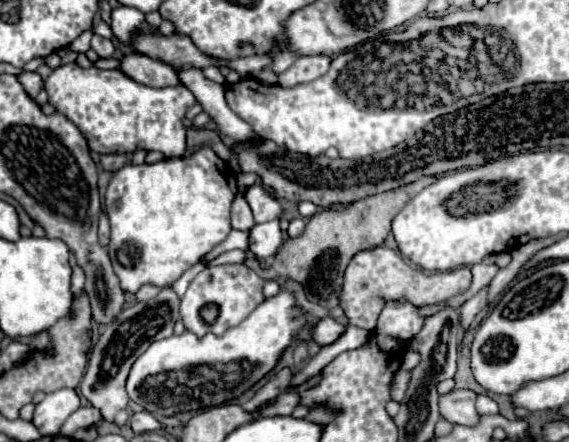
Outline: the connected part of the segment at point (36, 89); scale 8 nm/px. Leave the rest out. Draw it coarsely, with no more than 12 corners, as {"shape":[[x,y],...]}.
{"shape":[[38,73],[18,75],[32,99],[44,89]]}

